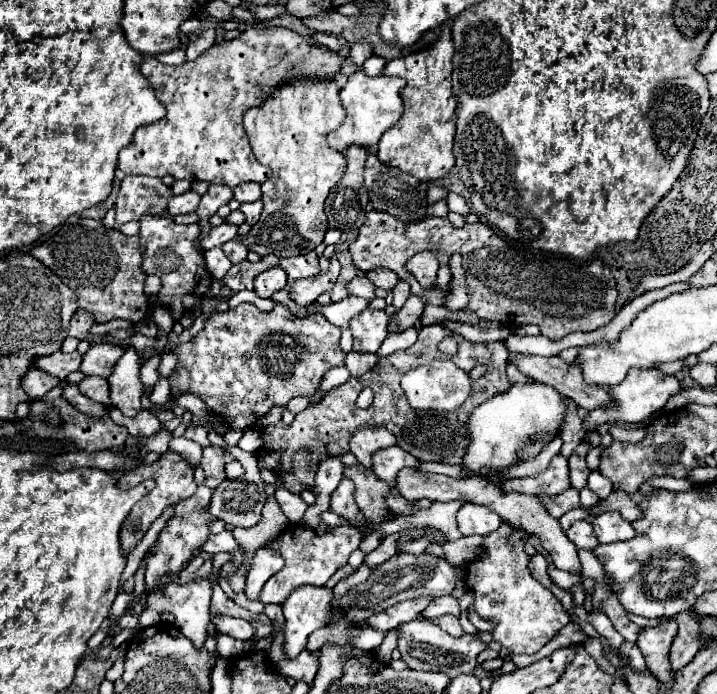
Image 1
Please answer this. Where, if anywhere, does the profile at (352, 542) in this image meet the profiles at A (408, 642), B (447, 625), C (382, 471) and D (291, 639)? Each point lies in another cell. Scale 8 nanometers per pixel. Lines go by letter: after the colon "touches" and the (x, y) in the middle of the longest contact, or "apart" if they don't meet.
A: apart
B: apart
C: apart
D: touches (299, 586)

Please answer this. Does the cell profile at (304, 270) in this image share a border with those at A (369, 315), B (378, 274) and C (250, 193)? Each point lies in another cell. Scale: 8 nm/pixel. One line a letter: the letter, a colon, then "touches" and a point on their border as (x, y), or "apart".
A: apart
B: apart
C: apart

